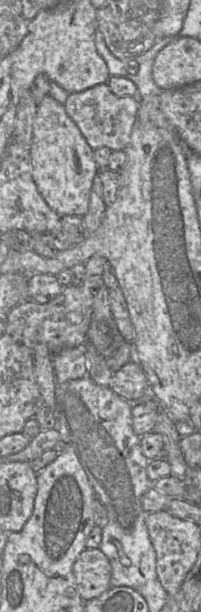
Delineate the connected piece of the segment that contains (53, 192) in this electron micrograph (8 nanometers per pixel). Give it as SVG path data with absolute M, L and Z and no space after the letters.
M49 94L37 105L36 117L33 123L33 136L30 145L32 177L39 193L48 206L59 216L84 216L88 212L90 192L93 180L100 169L94 160L94 150L87 143L78 126L69 117L62 105Z

